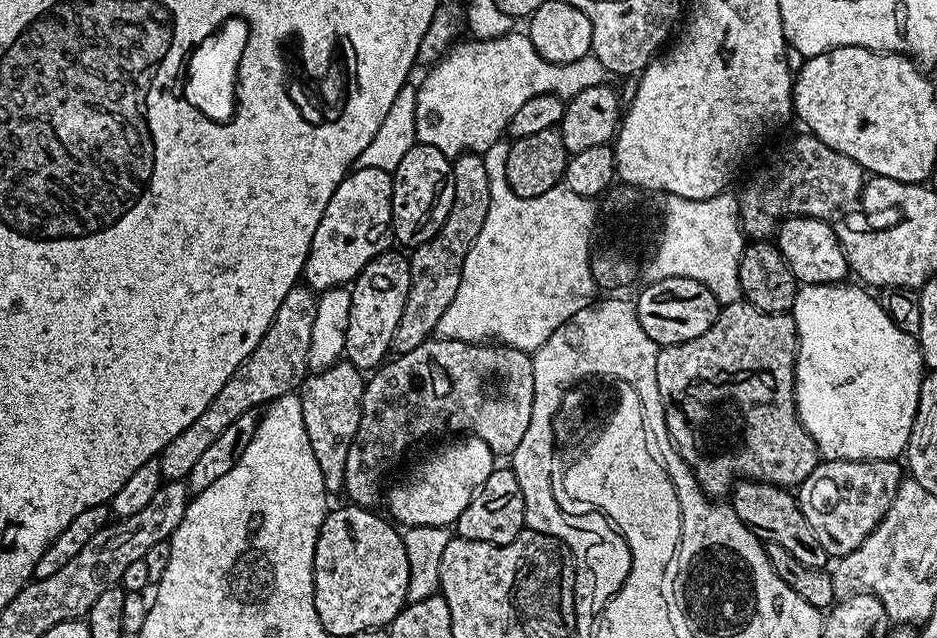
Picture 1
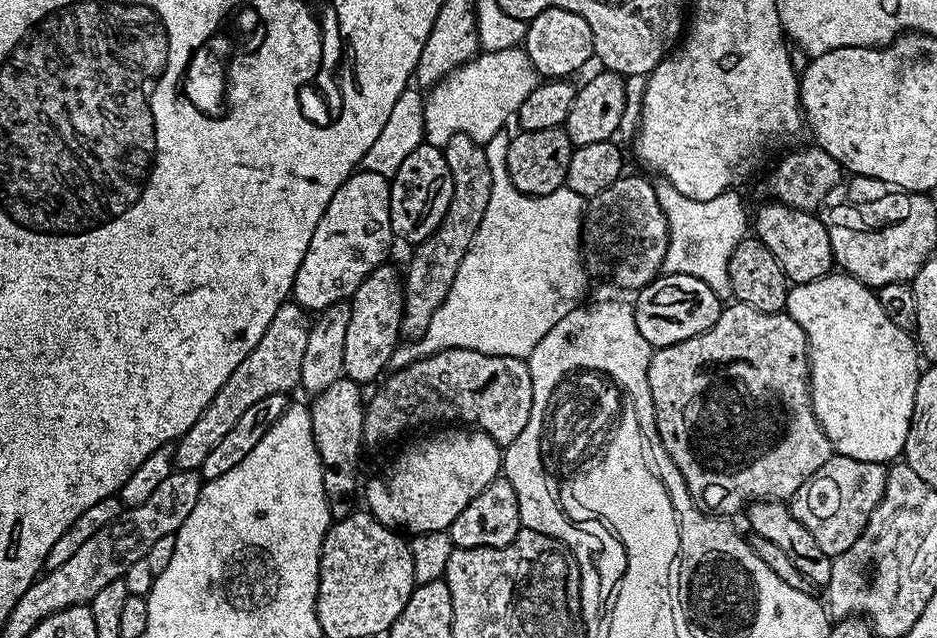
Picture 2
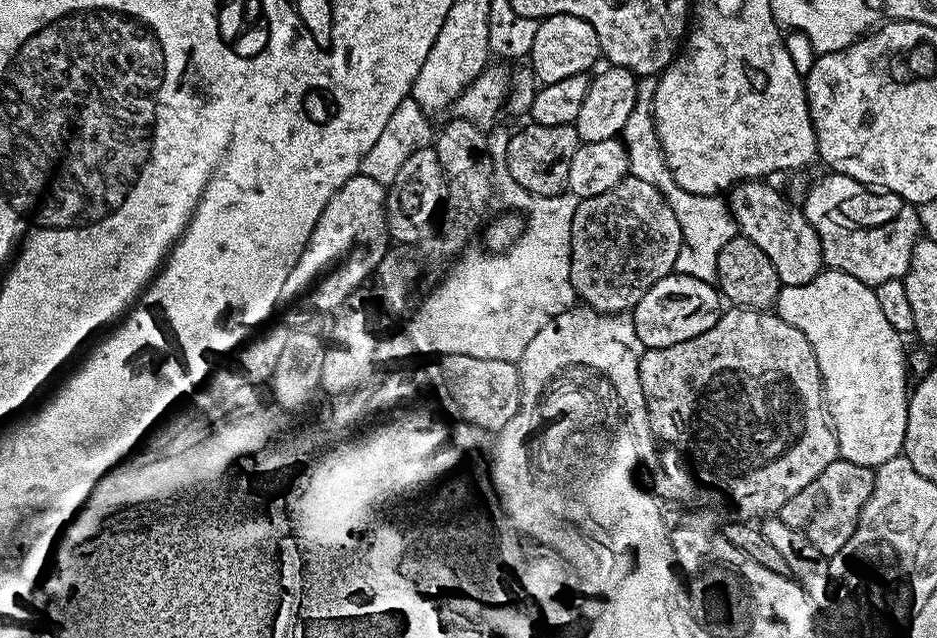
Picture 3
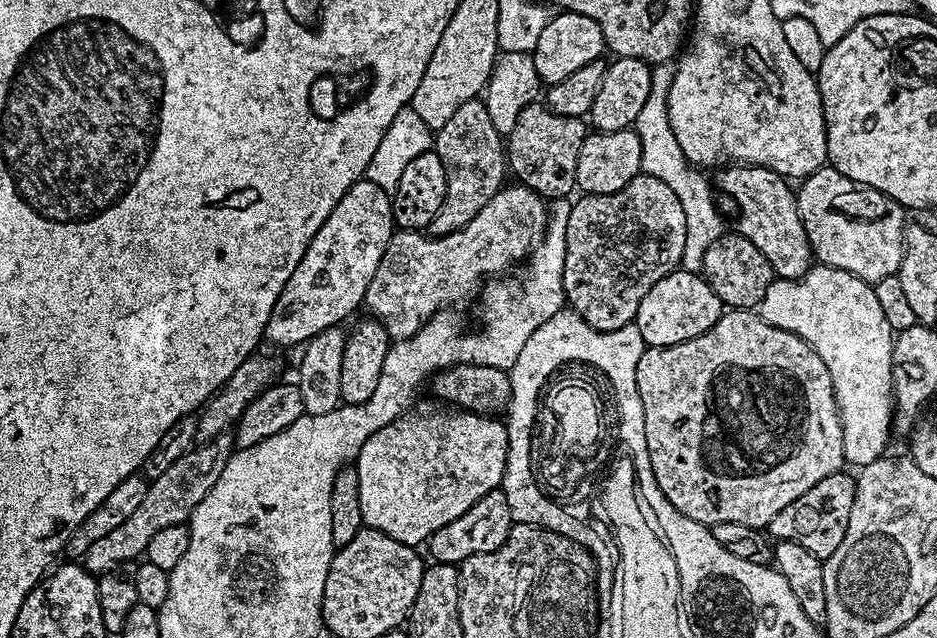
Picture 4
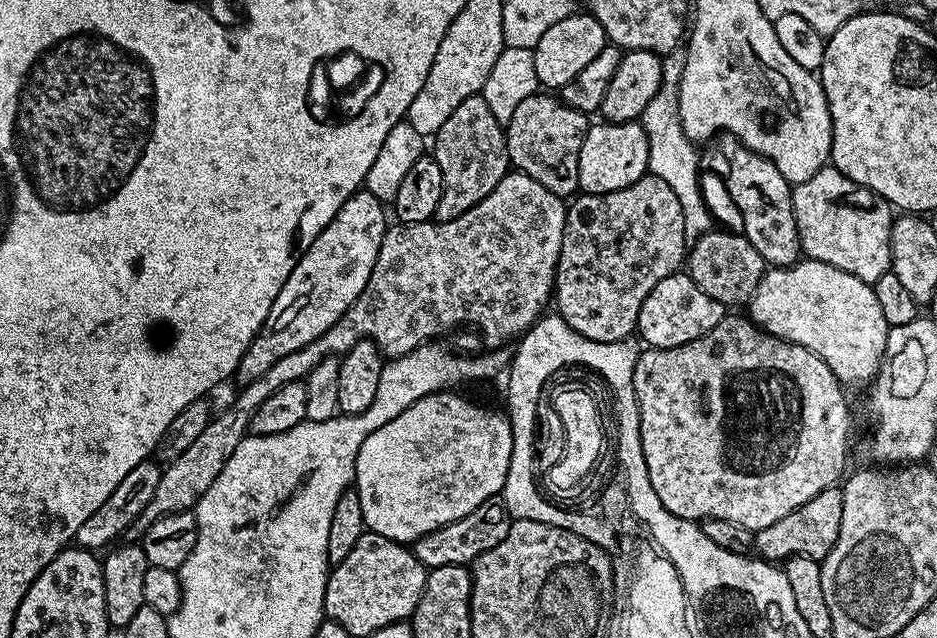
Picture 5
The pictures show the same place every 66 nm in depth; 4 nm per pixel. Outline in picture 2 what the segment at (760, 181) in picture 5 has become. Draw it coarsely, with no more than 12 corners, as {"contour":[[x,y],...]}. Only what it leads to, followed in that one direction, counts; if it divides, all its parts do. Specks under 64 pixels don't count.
{"contour":[[779,202],[754,214],[754,236],[792,284],[829,275],[830,234],[815,211]]}

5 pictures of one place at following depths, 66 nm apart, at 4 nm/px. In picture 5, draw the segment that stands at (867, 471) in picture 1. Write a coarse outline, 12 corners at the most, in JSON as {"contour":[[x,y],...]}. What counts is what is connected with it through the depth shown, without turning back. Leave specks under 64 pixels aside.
{"contour":[[822,490],[755,533],[769,562],[823,561],[842,530],[844,493]]}

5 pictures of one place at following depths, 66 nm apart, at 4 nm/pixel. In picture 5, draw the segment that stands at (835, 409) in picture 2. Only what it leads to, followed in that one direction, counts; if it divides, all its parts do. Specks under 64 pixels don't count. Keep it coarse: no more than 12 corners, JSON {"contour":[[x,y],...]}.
{"contour":[[821,260],[769,267],[752,323],[871,385],[889,327],[875,287]]}

